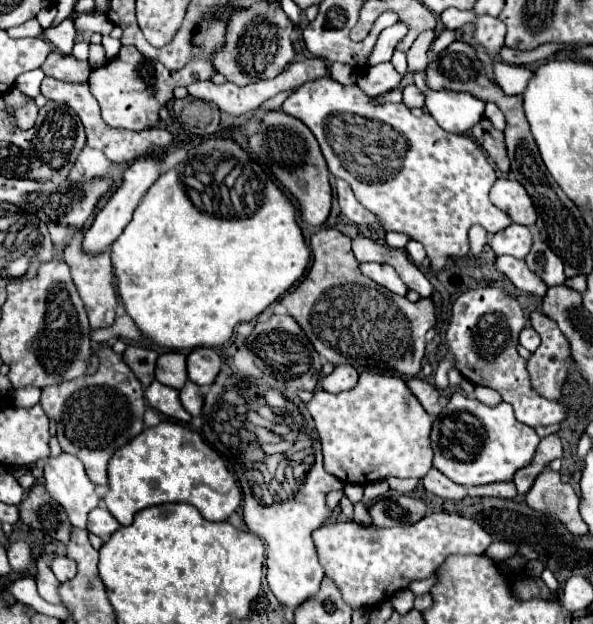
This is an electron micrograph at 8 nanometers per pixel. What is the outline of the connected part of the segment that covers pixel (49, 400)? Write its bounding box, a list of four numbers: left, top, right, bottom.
[41,347,145,485]

